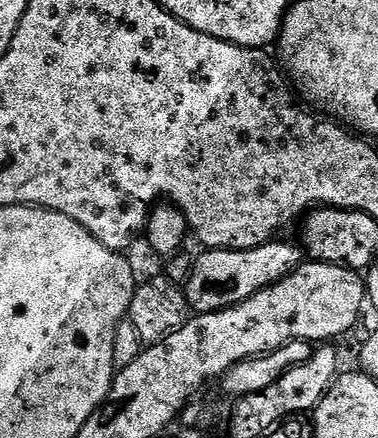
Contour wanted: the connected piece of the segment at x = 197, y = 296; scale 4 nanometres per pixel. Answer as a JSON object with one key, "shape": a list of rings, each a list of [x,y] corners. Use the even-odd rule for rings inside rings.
{"shape":[[[271,239],[254,249],[206,249],[193,258],[190,277],[184,284],[189,308],[195,314],[215,313],[233,305],[239,305],[256,291],[284,279],[303,264],[304,253],[297,244]]]}

